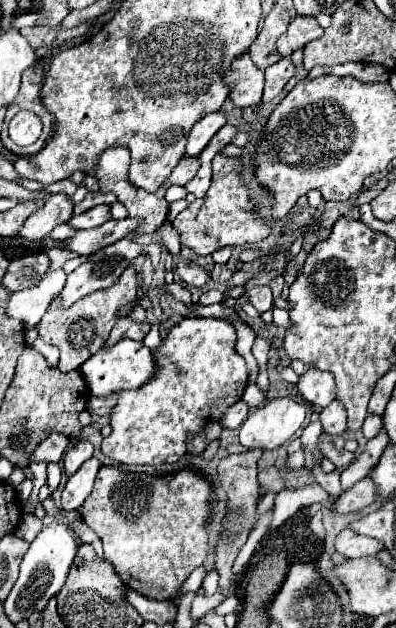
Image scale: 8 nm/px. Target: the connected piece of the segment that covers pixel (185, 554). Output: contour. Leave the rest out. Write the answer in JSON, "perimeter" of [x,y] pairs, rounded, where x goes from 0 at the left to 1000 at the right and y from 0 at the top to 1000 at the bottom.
{"perimeter":[[[258,740],[253,750],[247,750],[247,760],[242,760],[242,769],[237,769],[237,782],[222,788],[222,795],[212,798],[207,811],[212,811],[212,833],[258,858],[263,865],[263,890],[273,896],[288,900],[293,912],[303,916],[308,928],[338,941],[348,941],[354,947],[364,951],[379,951],[379,954],[429,954],[439,951],[449,941],[455,941],[455,932],[465,928],[465,922],[500,903],[520,893],[520,884],[525,884],[525,846],[530,846],[530,785],[535,785],[535,772],[530,766],[505,756],[500,750],[490,747],[460,747],[449,753],[434,753],[434,756],[404,756],[404,760],[389,760],[389,756],[369,756],[369,753],[318,753],[318,750],[303,750],[298,744],[283,744],[283,740]]]}

